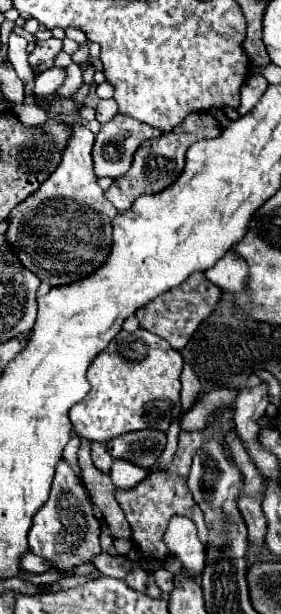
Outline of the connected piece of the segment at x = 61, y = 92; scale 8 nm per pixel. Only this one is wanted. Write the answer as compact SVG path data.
M71 64L71 66L67 66L65 68L65 82L63 82L63 86L59 86L57 88L57 92L53 94L55 98L73 98L75 96L75 92L79 90L79 86L81 86L81 68L77 66L77 64Z

